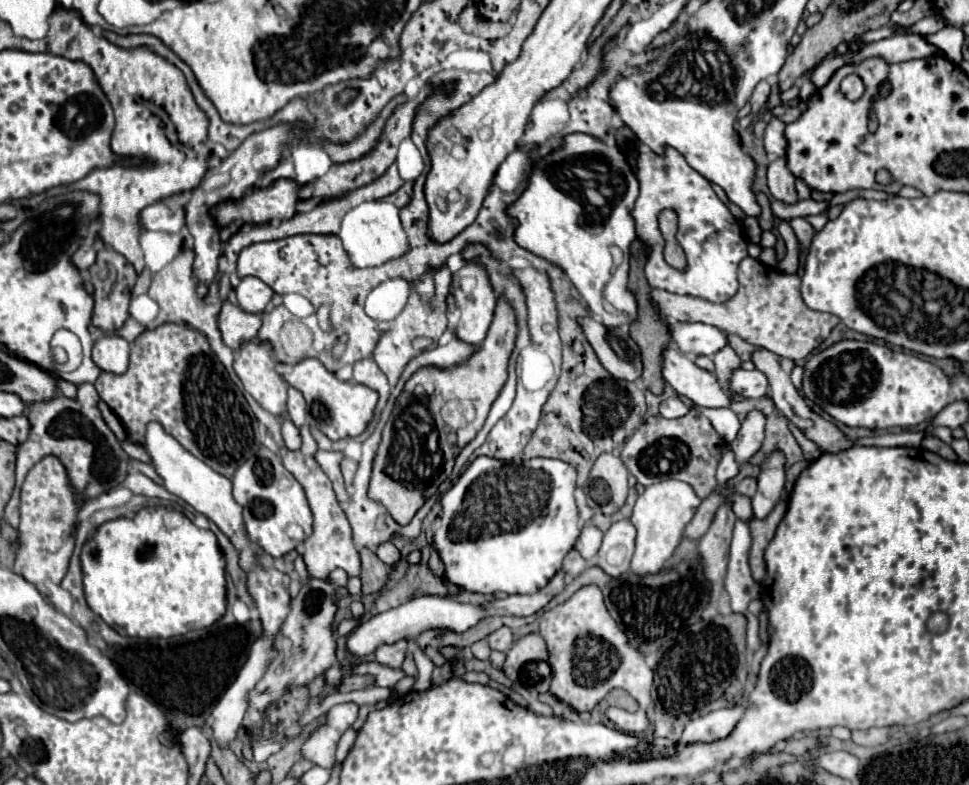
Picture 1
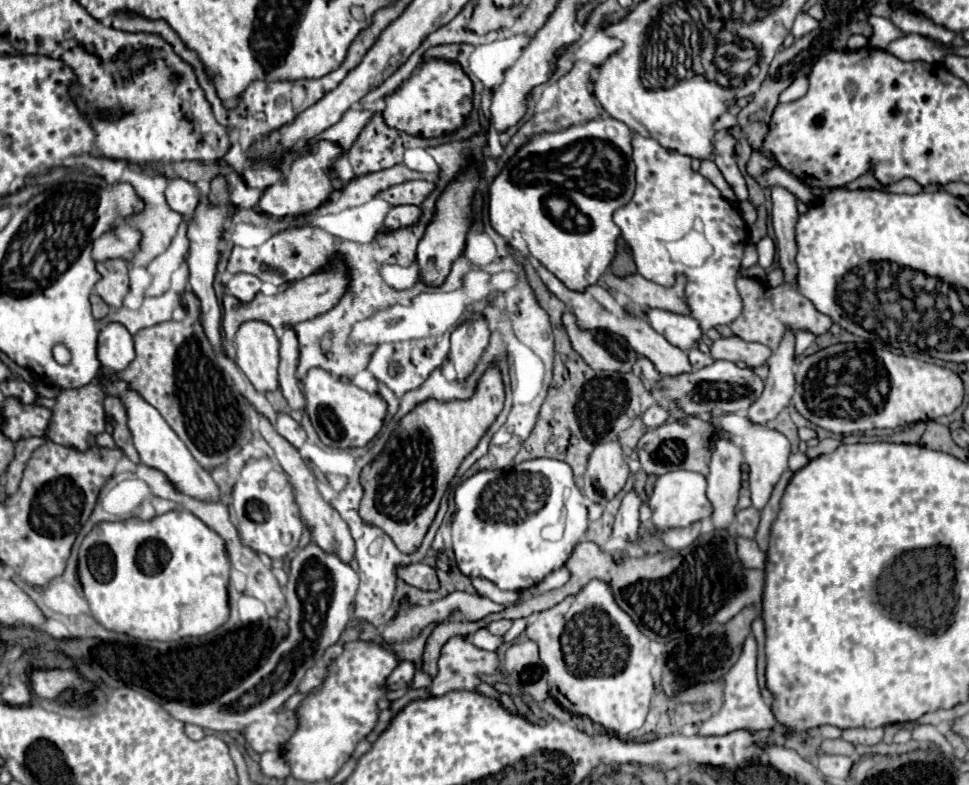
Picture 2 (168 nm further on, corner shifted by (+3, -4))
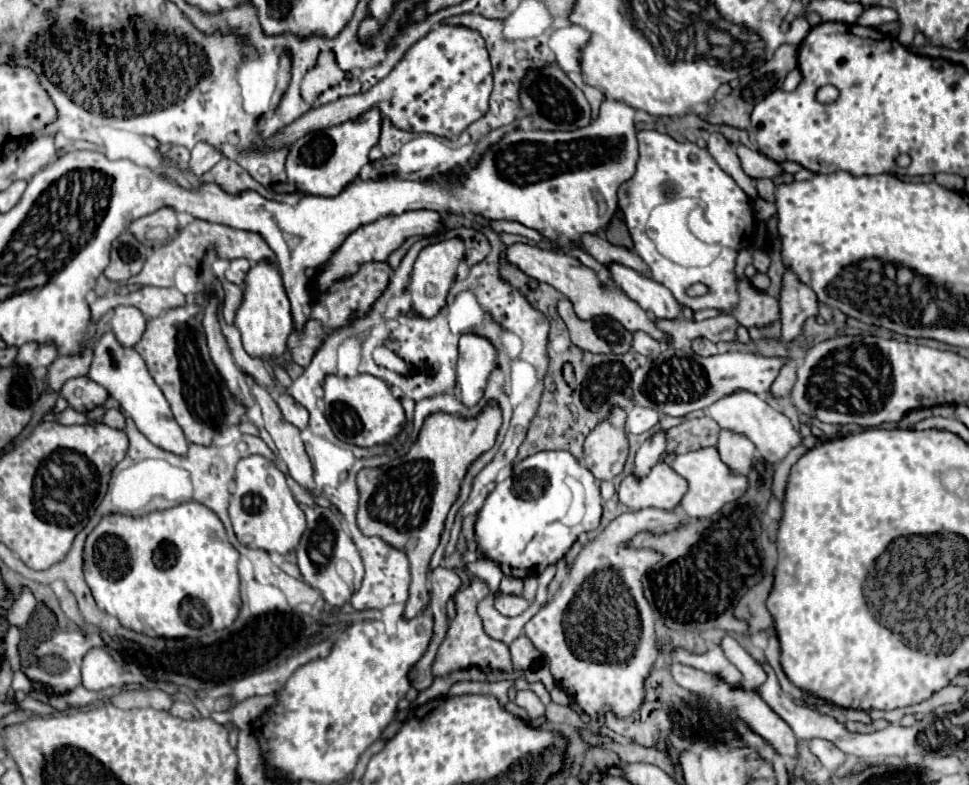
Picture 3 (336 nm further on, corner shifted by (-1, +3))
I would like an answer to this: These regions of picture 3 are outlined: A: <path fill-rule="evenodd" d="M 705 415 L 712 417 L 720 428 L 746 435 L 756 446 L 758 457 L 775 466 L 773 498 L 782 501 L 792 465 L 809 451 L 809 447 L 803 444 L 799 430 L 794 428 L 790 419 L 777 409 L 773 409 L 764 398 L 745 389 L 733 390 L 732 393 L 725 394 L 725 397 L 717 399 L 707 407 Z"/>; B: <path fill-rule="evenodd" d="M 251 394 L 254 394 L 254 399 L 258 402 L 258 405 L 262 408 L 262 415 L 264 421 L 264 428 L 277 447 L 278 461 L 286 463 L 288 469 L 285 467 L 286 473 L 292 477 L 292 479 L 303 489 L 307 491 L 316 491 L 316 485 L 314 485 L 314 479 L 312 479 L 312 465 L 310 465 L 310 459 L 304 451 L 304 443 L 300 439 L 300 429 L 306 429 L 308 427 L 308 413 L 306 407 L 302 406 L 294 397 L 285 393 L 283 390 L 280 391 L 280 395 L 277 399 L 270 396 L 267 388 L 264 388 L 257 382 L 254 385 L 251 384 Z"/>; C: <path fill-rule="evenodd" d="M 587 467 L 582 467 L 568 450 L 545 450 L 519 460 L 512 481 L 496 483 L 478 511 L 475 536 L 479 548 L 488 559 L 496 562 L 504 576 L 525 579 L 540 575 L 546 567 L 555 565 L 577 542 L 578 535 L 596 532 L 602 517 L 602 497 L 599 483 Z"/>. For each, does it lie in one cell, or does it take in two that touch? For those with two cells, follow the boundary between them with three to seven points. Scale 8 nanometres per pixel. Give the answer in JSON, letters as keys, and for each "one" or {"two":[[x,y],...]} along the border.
{"A":{"two":[[802,444],[792,448],[774,465]]},"B":{"two":[[276,399],[275,402],[281,414],[299,429]]},"C":"one"}

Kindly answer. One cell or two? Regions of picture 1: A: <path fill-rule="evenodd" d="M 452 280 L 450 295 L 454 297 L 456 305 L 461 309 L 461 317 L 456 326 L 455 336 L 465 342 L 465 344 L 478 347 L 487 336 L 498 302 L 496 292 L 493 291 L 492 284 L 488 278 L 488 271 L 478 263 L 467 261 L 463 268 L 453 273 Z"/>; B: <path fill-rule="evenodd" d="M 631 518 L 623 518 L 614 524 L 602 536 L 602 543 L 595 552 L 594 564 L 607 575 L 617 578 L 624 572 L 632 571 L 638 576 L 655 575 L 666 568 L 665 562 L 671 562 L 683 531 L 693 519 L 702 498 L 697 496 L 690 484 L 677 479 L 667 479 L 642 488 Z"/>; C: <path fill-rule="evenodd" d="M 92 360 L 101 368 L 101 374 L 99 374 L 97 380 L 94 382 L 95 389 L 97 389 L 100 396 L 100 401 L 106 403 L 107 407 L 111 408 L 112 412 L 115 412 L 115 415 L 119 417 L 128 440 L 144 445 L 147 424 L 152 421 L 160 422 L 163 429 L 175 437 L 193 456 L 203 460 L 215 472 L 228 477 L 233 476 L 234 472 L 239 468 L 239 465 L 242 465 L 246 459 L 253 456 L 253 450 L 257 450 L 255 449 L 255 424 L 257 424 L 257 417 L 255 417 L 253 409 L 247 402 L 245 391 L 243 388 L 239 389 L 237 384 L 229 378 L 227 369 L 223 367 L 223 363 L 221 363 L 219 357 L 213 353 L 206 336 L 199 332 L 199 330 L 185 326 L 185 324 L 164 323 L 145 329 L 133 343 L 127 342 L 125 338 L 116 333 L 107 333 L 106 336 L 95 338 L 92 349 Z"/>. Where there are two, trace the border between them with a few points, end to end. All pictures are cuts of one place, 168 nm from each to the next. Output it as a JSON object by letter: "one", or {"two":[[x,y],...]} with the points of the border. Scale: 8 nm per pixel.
{"A":"one","B":{"two":[[630,518],[630,522],[635,529],[635,543],[629,564],[630,570]]},"C":{"two":[[131,343],[129,345],[128,365],[122,373],[113,374],[110,371],[101,371]]}}

